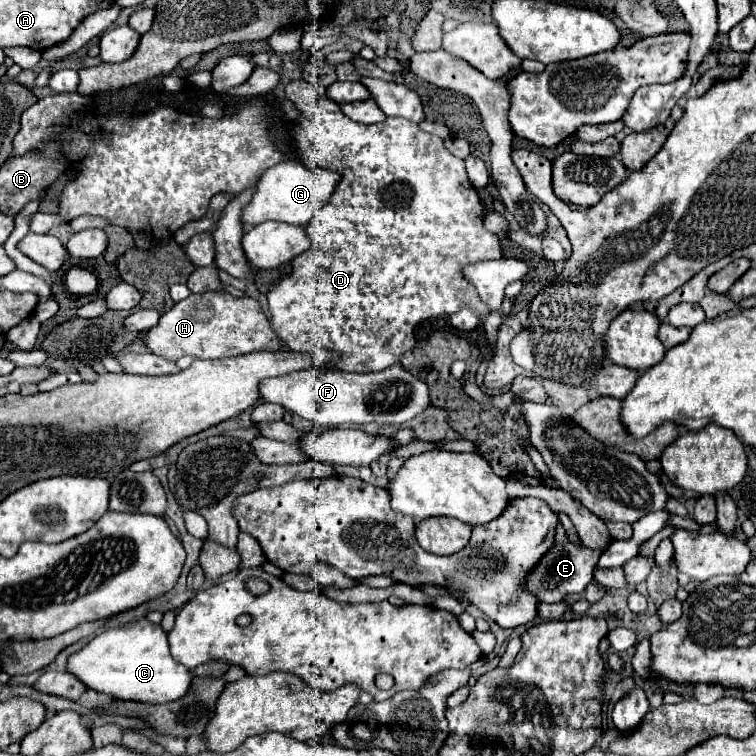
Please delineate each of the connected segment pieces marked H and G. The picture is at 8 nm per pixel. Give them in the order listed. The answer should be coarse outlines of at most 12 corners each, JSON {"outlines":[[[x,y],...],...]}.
{"outlines":[[[192,293],[144,337],[168,361],[280,351],[260,303]],[[300,159],[268,169],[242,221],[308,225],[342,175]]]}

